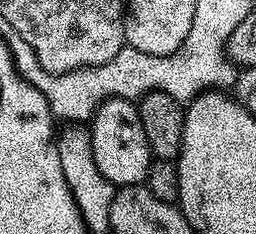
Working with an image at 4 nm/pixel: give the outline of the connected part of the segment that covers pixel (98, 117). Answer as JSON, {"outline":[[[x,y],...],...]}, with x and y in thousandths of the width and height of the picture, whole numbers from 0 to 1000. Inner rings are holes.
{"outline":[[[418,423],[375,462],[352,513],[359,632],[367,637],[367,705],[383,705],[383,739],[414,756],[441,791],[547,791],[578,761],[578,714],[598,688],[594,641],[570,603],[570,551],[555,551],[543,453],[512,423]]]}

